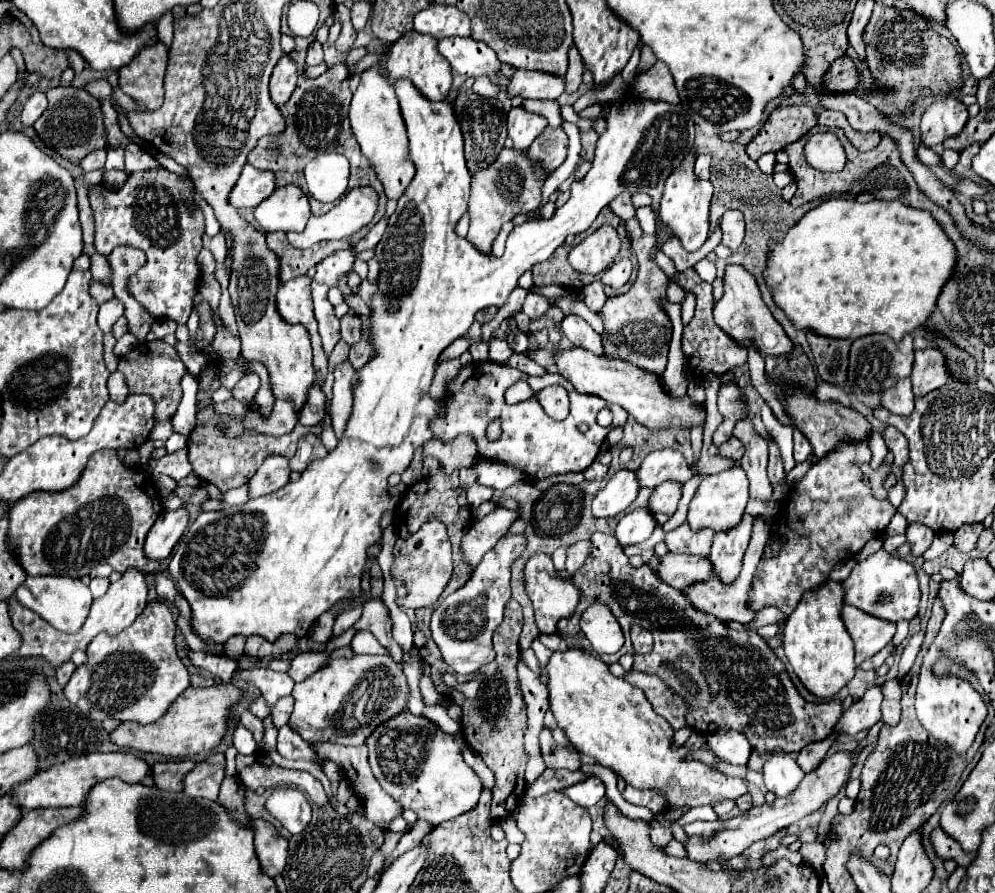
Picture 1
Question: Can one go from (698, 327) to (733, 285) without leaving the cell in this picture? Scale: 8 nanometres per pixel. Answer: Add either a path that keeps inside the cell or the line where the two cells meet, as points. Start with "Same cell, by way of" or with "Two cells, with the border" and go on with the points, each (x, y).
Two cells, with the border (716, 299), (713, 308), (713, 318), (716, 325), (721, 327), (732, 339), (736, 339), (736, 341), (739, 341), (747, 348)

